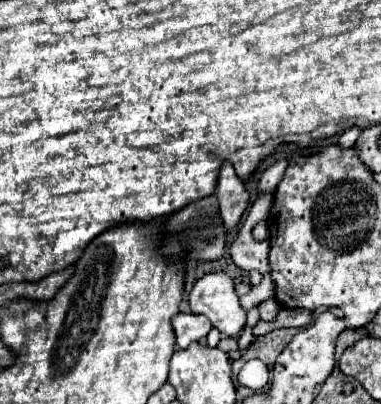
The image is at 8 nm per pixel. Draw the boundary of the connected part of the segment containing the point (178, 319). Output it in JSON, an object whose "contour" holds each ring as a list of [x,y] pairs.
{"contour":[[[176,314],[172,318],[172,328],[176,334],[176,346],[178,348],[188,348],[192,342],[198,342],[200,338],[204,338],[212,324],[206,316],[198,316],[198,314]]]}

